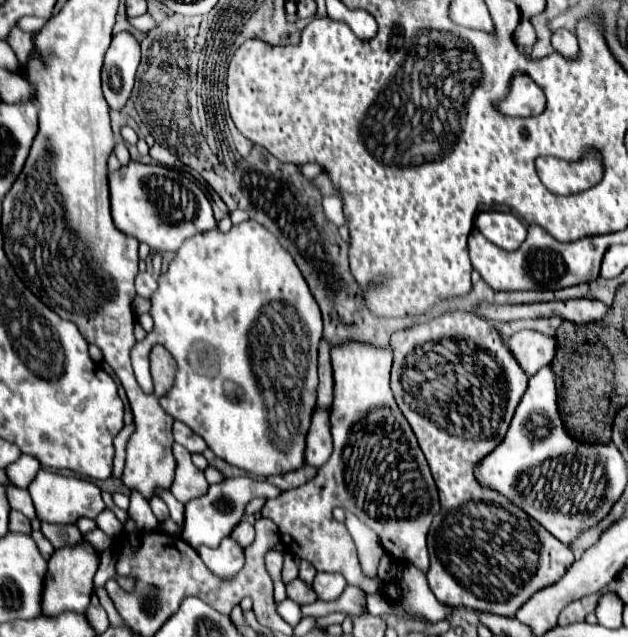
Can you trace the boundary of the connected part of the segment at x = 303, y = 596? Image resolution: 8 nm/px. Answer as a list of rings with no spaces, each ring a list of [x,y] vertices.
[[[293,579],[293,581],[287,583],[285,587],[287,587],[287,597],[293,599],[295,603],[299,603],[299,605],[317,601],[317,595],[315,595],[315,591],[311,589],[311,585],[307,585],[307,583],[301,581],[301,579]]]

